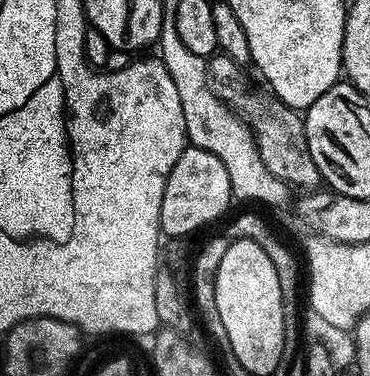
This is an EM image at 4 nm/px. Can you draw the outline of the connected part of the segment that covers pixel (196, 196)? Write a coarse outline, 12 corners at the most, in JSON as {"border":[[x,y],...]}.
{"border":[[188,146],[160,202],[163,237],[193,237],[232,205],[228,170]]}

